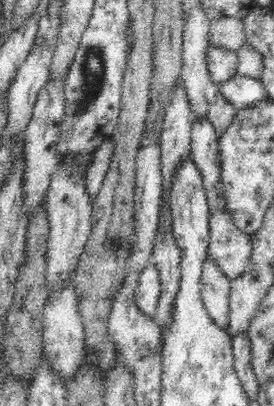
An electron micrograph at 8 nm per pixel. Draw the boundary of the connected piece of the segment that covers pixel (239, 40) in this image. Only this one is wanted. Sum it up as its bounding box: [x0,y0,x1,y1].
[210,17,246,52]

